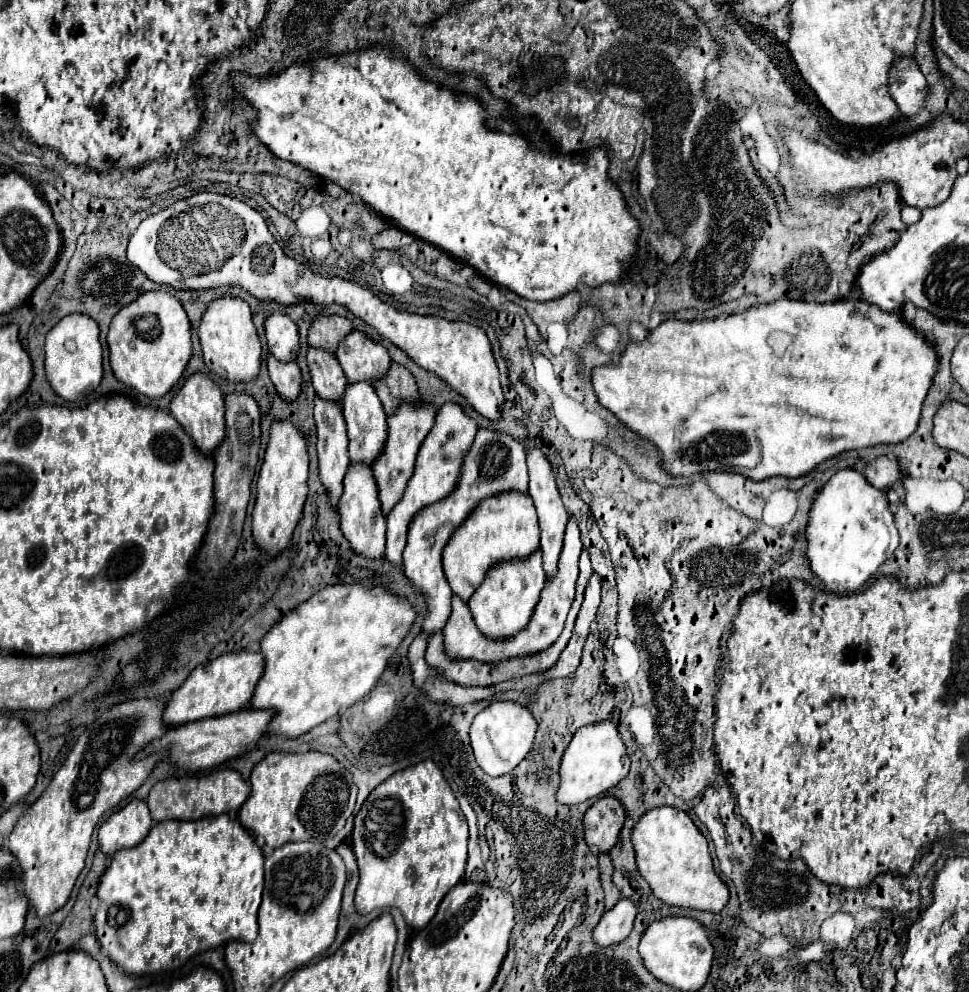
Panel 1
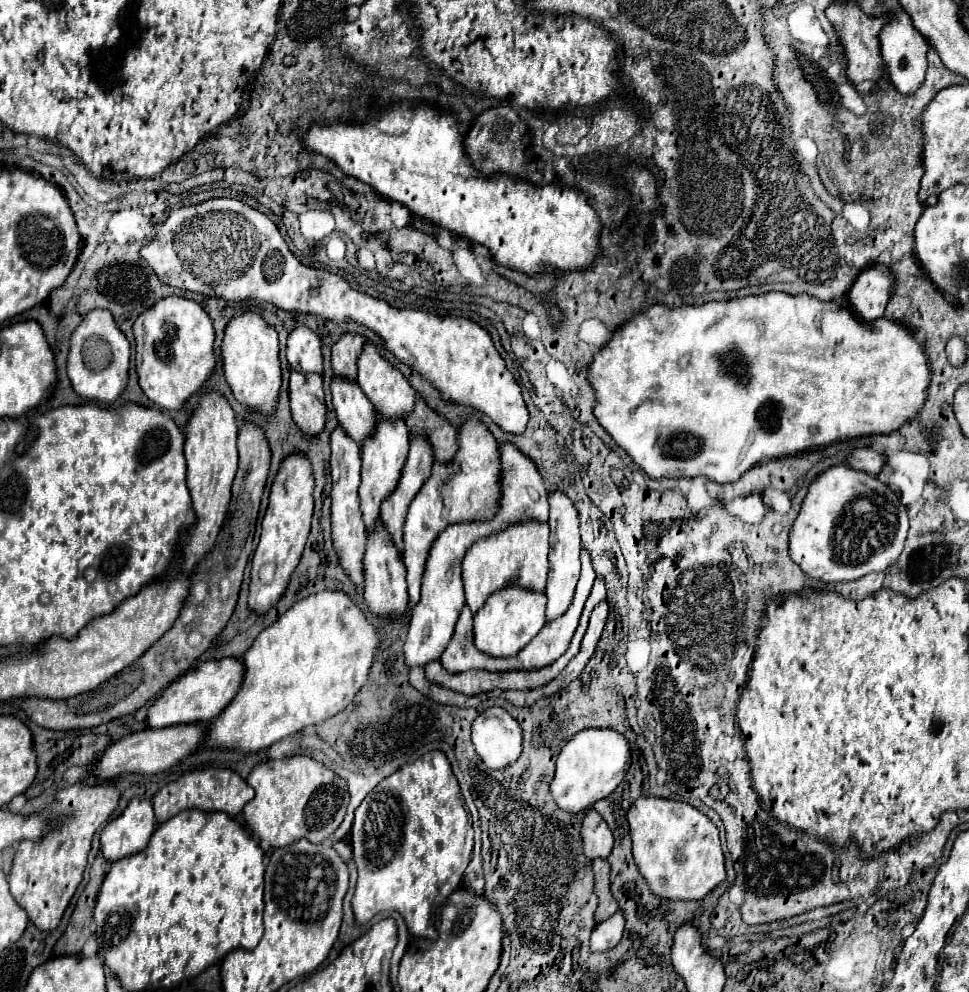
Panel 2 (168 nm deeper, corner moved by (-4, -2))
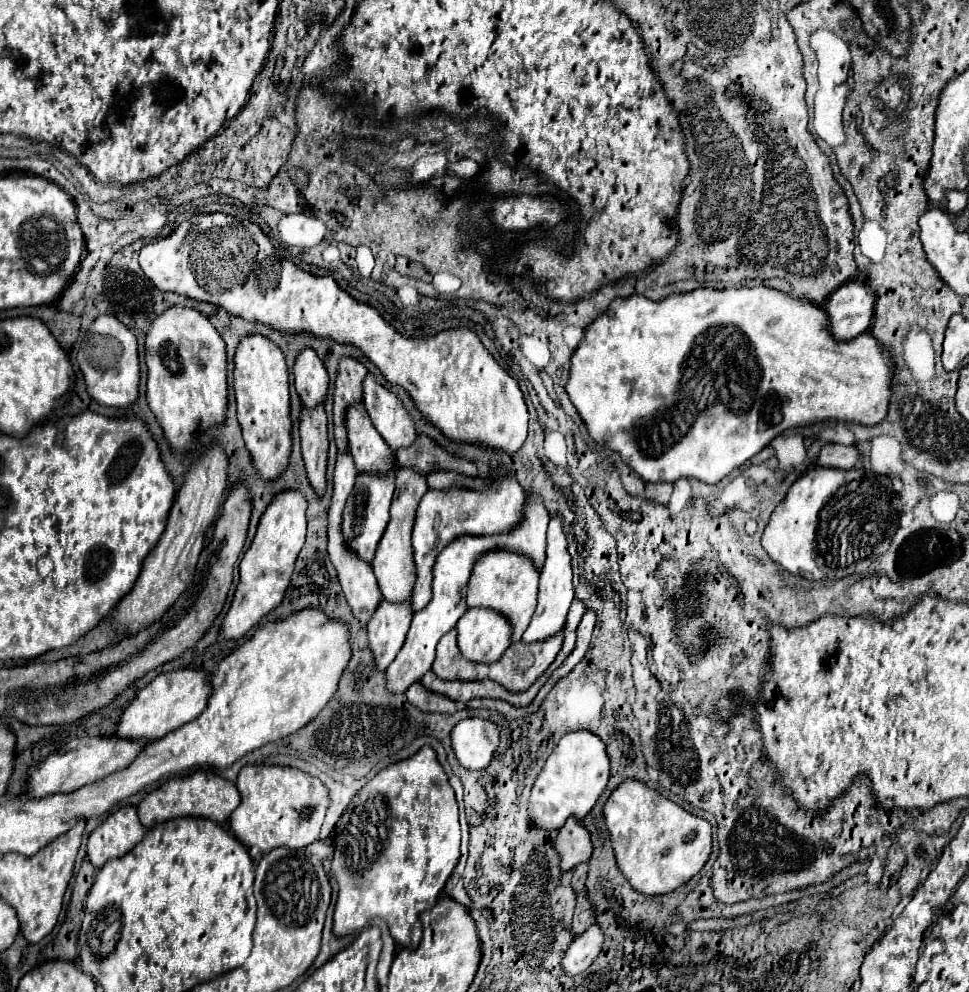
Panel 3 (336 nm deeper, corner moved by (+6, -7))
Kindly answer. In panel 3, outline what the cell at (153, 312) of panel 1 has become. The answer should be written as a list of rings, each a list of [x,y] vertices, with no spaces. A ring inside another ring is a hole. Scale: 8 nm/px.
[[[168,307],[146,333],[146,401],[176,451],[188,451],[198,425],[210,427],[224,421],[226,413],[226,351],[208,317],[190,307]]]

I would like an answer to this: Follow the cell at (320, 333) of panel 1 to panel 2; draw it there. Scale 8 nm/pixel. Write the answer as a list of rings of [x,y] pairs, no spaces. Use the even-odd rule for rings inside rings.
[[[344,334],[332,346],[334,376],[356,380],[356,362],[358,362],[362,348],[364,348],[364,338],[360,334]]]

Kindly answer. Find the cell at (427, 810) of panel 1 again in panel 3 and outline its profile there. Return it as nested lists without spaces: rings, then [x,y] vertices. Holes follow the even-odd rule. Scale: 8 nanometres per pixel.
[[[422,747],[416,755],[392,763],[368,781],[342,813],[334,829],[332,871],[338,881],[338,899],[334,909],[334,933],[338,937],[360,931],[370,919],[382,917],[390,923],[390,933],[398,945],[418,947],[422,939],[420,913],[434,907],[440,891],[460,859],[460,823],[454,789],[438,763],[432,747]]]

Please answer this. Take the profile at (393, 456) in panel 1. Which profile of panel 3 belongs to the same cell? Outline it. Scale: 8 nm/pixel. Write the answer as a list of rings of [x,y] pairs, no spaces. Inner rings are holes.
[[[400,467],[396,473],[396,493],[390,507],[390,521],[386,525],[386,531],[378,543],[376,557],[372,561],[374,575],[378,579],[378,587],[388,601],[410,601],[410,587],[414,585],[414,563],[412,563],[412,551],[410,551],[410,527],[414,523],[414,511],[422,499],[422,495],[428,491],[426,475],[418,473],[412,467]]]

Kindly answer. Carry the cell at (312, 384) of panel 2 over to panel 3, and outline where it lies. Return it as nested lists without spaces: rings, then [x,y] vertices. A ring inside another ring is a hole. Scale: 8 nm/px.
[[[300,405],[300,447],[308,479],[318,493],[326,487],[326,453],[328,453],[328,421],[322,405],[308,409]]]

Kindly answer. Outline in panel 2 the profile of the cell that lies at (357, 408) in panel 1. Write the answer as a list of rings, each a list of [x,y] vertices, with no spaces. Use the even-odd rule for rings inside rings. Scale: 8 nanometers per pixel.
[[[378,418],[374,438],[368,440],[362,448],[362,482],[360,482],[360,510],[366,530],[372,532],[376,522],[380,520],[382,502],[396,490],[406,456],[408,456],[408,428],[402,420],[382,420]]]

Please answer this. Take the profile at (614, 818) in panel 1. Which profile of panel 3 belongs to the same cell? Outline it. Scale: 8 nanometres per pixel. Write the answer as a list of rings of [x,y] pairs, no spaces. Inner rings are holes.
[[[570,817],[558,831],[556,847],[562,855],[562,869],[574,869],[592,857],[592,839],[582,821]]]

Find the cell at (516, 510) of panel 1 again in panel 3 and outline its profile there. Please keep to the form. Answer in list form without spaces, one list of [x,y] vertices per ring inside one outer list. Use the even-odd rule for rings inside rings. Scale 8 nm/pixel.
[[[494,549],[482,553],[474,567],[468,581],[466,605],[472,607],[490,607],[502,613],[512,623],[512,639],[518,641],[526,631],[534,609],[536,609],[536,593],[538,593],[538,569],[534,569],[532,559],[520,553],[512,553],[506,549]]]

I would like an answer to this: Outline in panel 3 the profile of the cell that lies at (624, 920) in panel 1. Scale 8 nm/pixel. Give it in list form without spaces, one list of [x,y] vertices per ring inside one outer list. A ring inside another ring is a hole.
[[[592,925],[590,929],[586,929],[568,947],[568,951],[562,959],[564,971],[568,975],[578,975],[584,969],[588,969],[594,963],[594,959],[600,955],[602,943],[604,943],[604,935],[602,935],[600,925]]]

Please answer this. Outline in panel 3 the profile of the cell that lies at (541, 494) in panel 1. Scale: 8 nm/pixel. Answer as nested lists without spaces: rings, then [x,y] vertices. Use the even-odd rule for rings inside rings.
[[[550,515],[548,523],[548,539],[546,539],[546,561],[544,567],[540,569],[540,591],[538,591],[538,607],[534,611],[534,617],[528,625],[528,629],[522,635],[524,643],[534,643],[548,639],[556,635],[568,615],[568,607],[574,599],[574,587],[572,587],[572,567],[570,567],[570,553],[568,553],[568,541],[562,529],[562,519],[558,515]]]

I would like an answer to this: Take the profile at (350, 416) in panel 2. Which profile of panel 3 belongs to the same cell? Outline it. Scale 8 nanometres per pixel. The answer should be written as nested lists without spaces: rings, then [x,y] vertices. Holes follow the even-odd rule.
[[[362,403],[350,407],[346,413],[344,427],[348,437],[348,451],[354,457],[358,473],[388,471],[394,465],[394,451],[386,447],[386,441],[378,435]]]

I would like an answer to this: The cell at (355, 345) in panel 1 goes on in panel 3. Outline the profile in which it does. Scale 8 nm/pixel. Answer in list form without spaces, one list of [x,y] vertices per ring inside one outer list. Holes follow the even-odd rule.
[[[372,373],[366,375],[362,383],[362,403],[382,439],[390,445],[392,451],[408,447],[416,439],[416,429],[410,413],[404,409],[402,401],[380,385]]]

